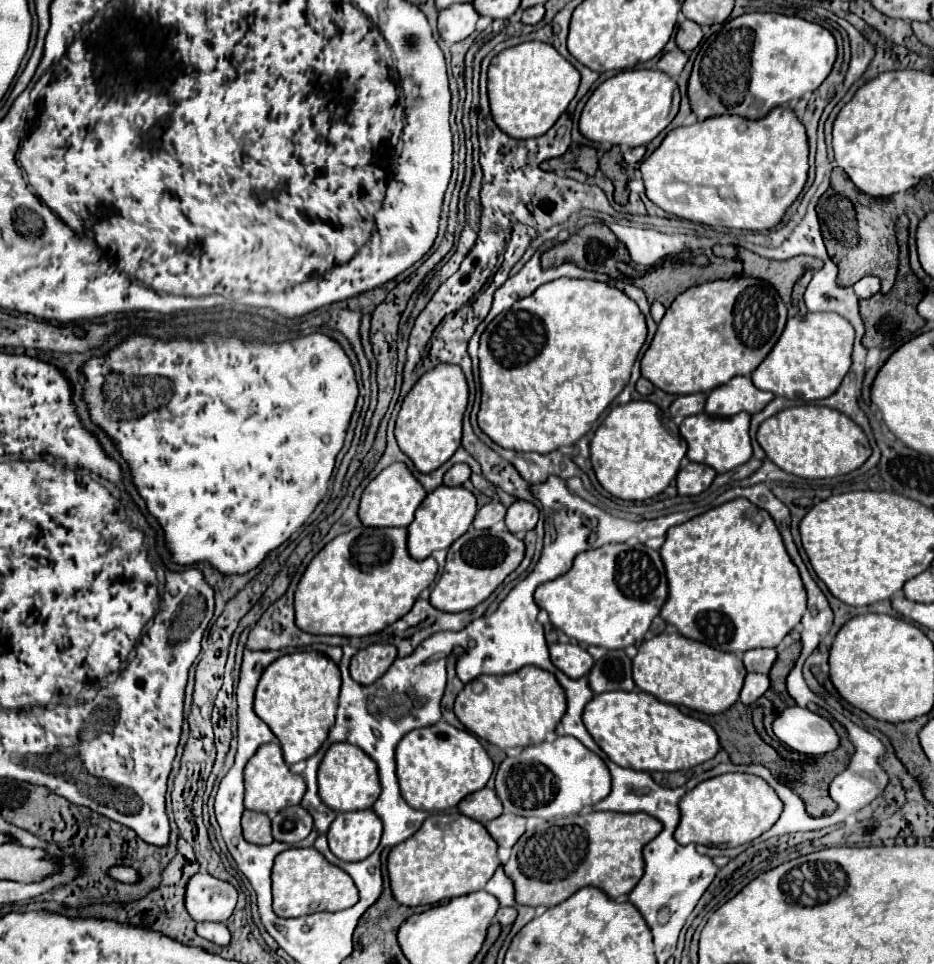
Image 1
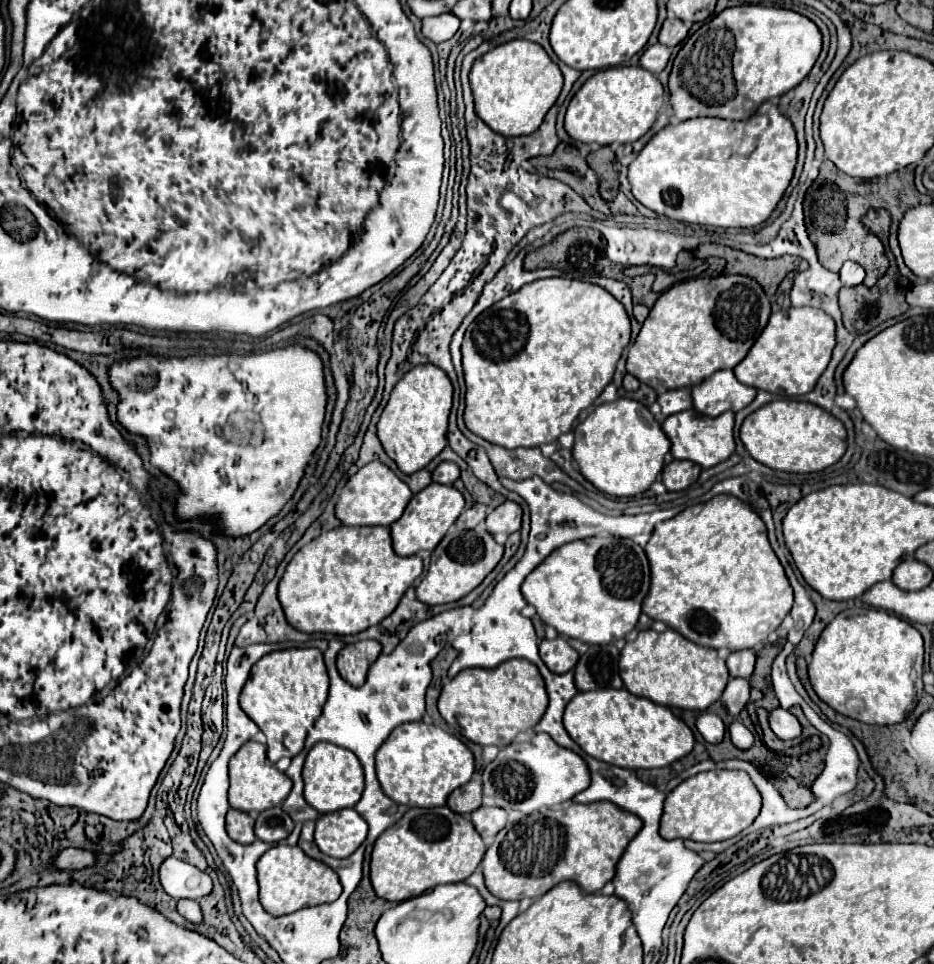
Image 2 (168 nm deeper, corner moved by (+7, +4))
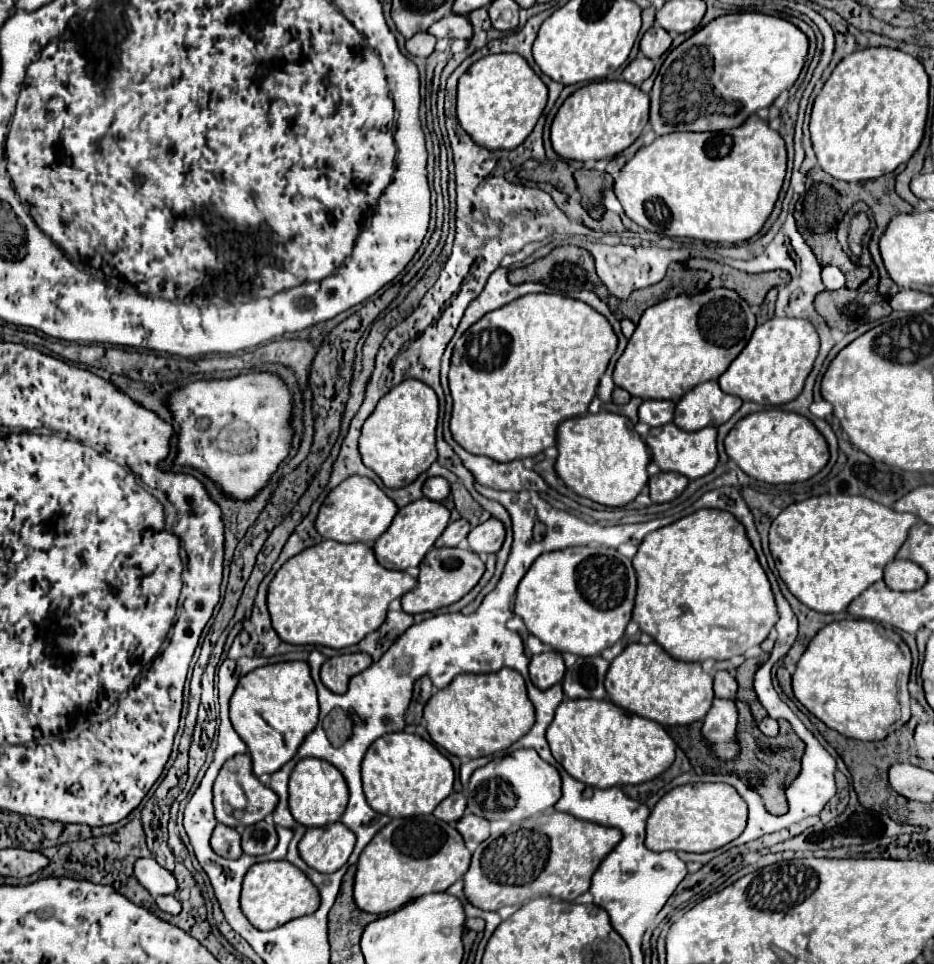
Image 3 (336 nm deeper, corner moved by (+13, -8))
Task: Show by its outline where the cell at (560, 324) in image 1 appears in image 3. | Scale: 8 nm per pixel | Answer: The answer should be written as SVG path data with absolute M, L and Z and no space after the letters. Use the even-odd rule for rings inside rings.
M529 294L529 296L521 296L515 302L493 310L491 314L485 314L485 318L481 318L479 322L475 322L455 344L453 348L453 356L451 356L451 370L449 370L449 390L453 396L453 412L451 412L451 436L455 442L459 442L459 446L463 446L467 452L477 454L477 456L489 456L495 462L509 462L509 460L521 460L527 456L537 456L541 454L545 448L555 446L555 430L559 426L559 422L573 418L573 416L581 416L587 412L589 402L595 398L597 394L597 384L613 356L613 352L617 350L617 336L611 328L611 324L607 322L605 316L601 316L597 310L593 310L591 306L587 306L585 302L573 300L573 298L563 298L559 294Z

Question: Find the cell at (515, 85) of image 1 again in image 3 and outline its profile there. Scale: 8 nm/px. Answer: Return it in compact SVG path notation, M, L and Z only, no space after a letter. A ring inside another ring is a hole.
M489 54L477 60L457 84L457 120L471 140L487 150L513 150L535 128L547 104L547 86L519 54Z

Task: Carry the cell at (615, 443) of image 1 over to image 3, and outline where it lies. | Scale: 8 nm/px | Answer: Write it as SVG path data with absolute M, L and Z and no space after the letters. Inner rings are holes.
M597 412L561 422L557 426L557 452L555 472L565 486L601 506L617 508L629 504L649 480L647 464L651 462L651 456L647 444L621 414Z

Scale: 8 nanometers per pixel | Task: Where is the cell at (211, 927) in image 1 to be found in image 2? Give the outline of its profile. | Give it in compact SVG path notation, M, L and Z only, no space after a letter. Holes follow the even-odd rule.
M181 900L177 902L177 910L179 914L193 922L193 924L201 924L203 922L203 914L201 914L201 908L199 908L199 902L193 902L193 900Z

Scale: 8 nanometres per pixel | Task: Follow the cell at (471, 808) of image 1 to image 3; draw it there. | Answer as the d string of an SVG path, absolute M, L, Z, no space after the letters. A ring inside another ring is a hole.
M453 792L435 808L435 818L455 824L463 816L463 812L465 812L465 798L461 792Z

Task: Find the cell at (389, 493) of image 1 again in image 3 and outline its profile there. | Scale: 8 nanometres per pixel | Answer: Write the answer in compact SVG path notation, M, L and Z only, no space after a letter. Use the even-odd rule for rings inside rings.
M351 476L327 494L315 518L315 530L327 540L335 540L343 544L351 544L351 542L369 544L375 542L383 534L383 530L389 528L395 512L397 512L395 502L389 496L385 496L385 492L371 478Z

